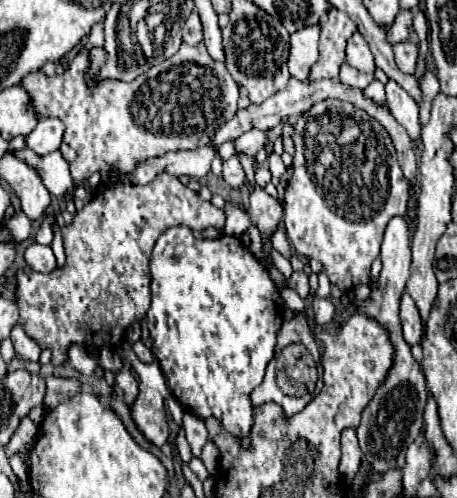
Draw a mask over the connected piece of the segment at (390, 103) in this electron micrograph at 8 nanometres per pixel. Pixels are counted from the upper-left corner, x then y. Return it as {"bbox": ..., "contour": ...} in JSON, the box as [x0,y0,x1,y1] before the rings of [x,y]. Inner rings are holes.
{"bbox":[386,80,422,146],"contour":[[[390,80],[386,84],[386,106],[390,108],[396,122],[408,132],[412,144],[418,146],[420,144],[420,134],[422,134],[422,124],[418,120],[418,104],[394,80]]]}

